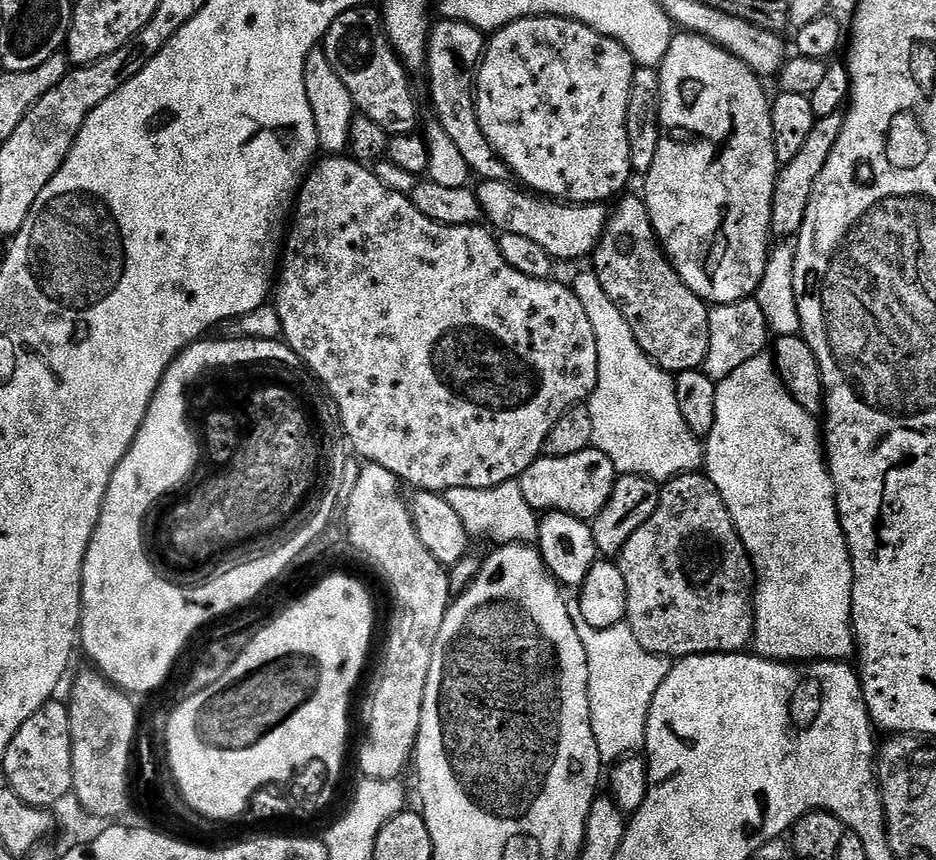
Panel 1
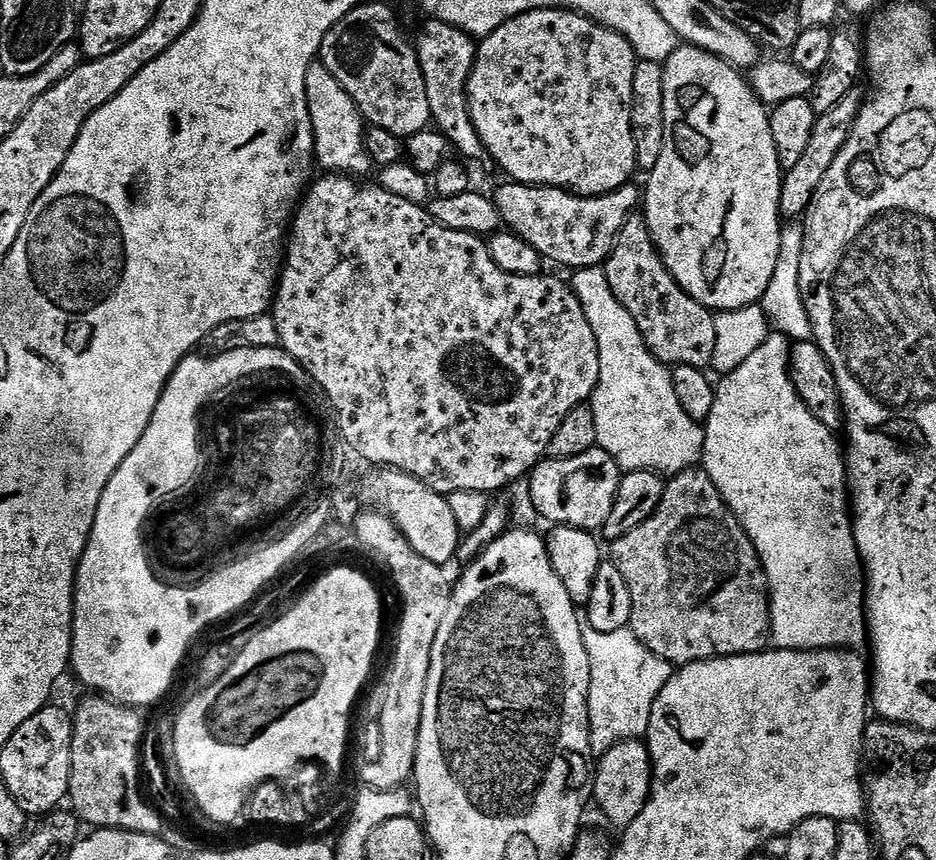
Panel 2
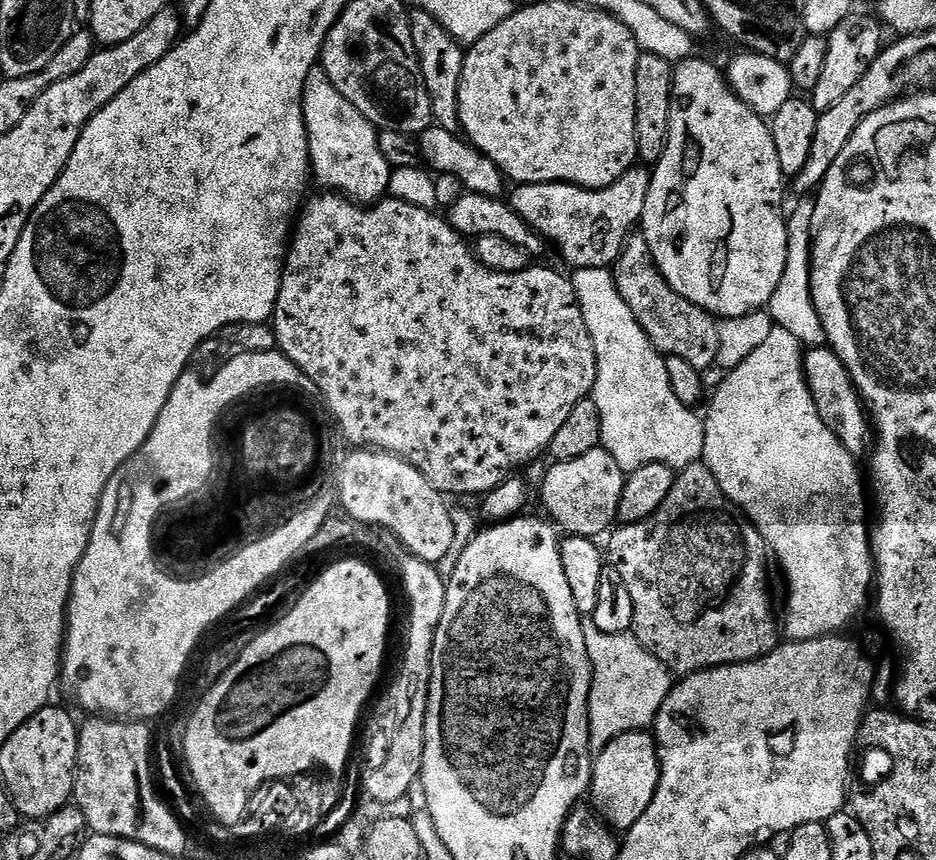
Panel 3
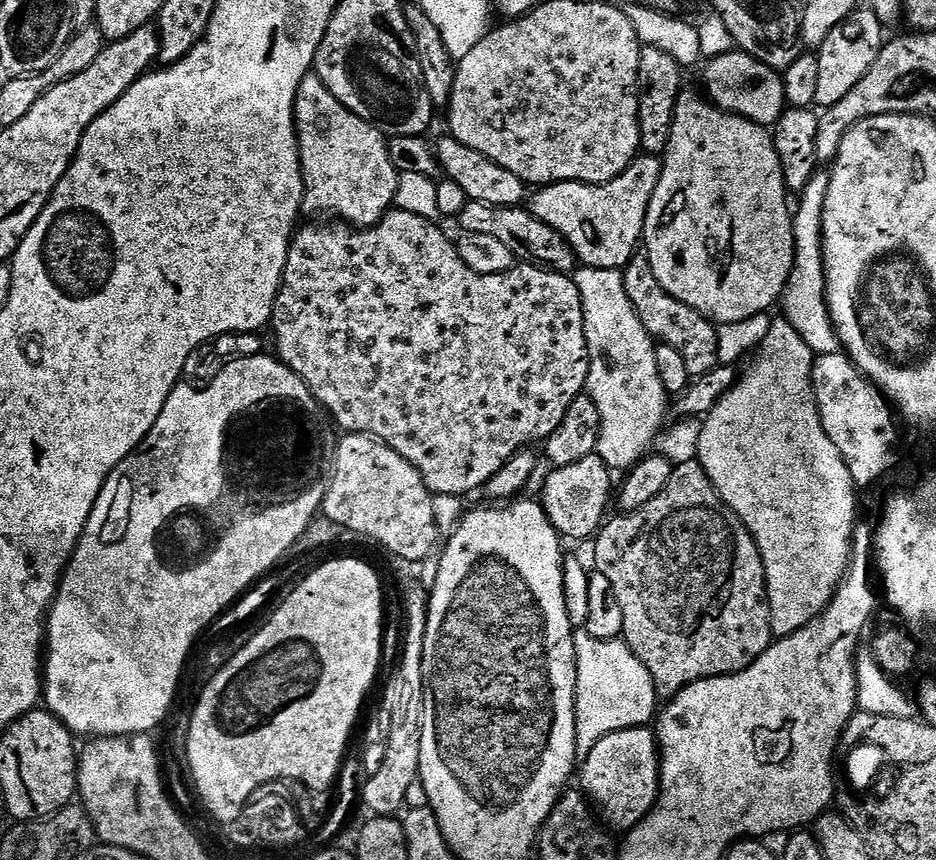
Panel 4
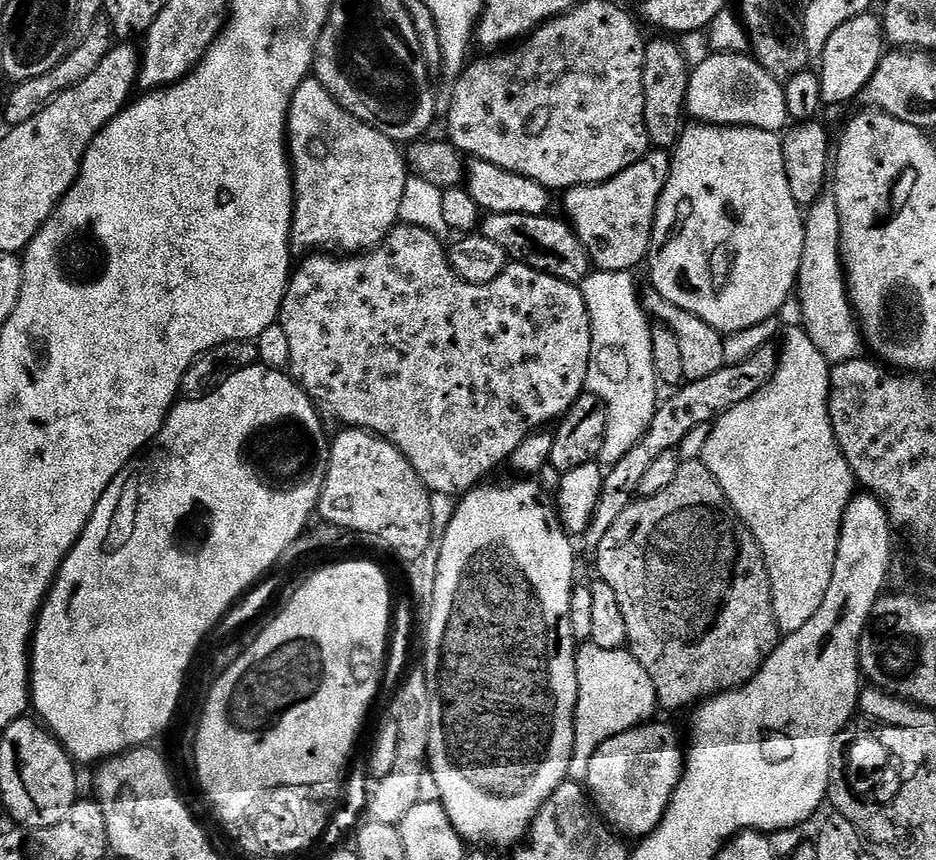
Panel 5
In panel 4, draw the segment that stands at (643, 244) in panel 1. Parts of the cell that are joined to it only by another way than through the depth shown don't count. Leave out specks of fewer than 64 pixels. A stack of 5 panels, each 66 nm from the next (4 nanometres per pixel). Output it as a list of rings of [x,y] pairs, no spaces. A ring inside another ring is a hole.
[[[643,255],[633,256],[622,271],[626,298],[630,298],[630,306],[634,306],[642,326],[652,335],[653,341],[665,344],[676,350],[678,354],[682,354],[682,362],[686,364],[689,377],[705,376],[710,370],[717,368],[720,364],[717,325],[706,319],[698,310],[666,294],[658,278],[654,278],[654,270],[650,270],[650,262]]]

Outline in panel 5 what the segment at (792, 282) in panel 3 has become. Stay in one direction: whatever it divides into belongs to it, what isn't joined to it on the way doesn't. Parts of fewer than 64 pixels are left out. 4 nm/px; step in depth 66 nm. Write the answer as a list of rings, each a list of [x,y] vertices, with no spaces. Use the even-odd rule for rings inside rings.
[[[824,191],[807,209],[802,262],[794,292],[797,297],[800,295],[800,305],[795,302],[784,304],[778,313],[779,323],[783,327],[799,327],[802,324],[804,333],[828,359],[829,365],[857,359],[862,352],[862,337],[860,325],[856,323],[856,313],[852,311],[852,301],[848,298],[846,278],[842,273],[838,204],[831,191]]]

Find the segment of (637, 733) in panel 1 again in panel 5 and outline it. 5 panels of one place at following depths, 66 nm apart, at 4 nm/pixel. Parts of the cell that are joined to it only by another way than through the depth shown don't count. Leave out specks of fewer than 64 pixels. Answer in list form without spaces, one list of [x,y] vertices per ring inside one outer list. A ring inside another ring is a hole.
[[[591,642],[585,643],[576,653],[576,677],[578,678],[578,698],[574,713],[574,729],[576,737],[572,742],[572,761],[568,764],[568,774],[573,781],[584,782],[588,778],[590,758],[610,738],[653,719],[652,711],[657,711],[656,691],[654,682],[650,682],[650,674],[642,670],[642,666],[624,648],[602,650]]]

